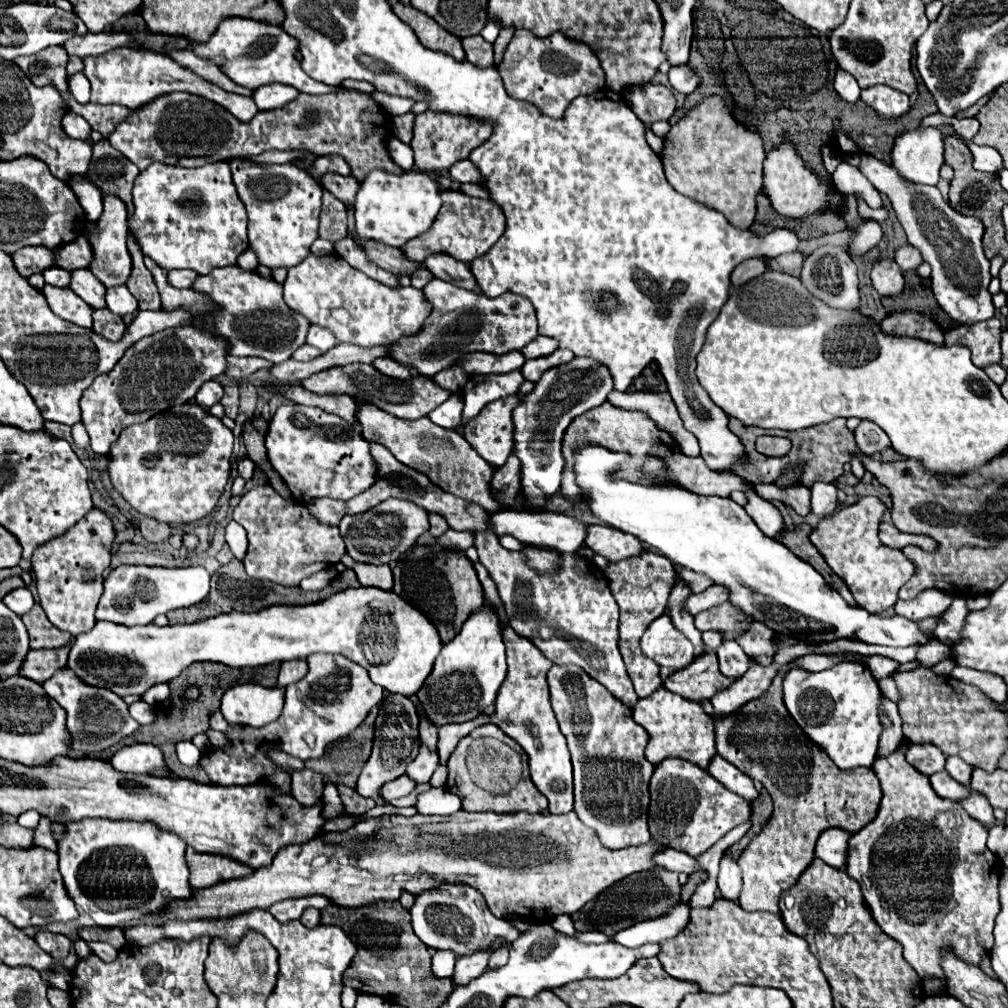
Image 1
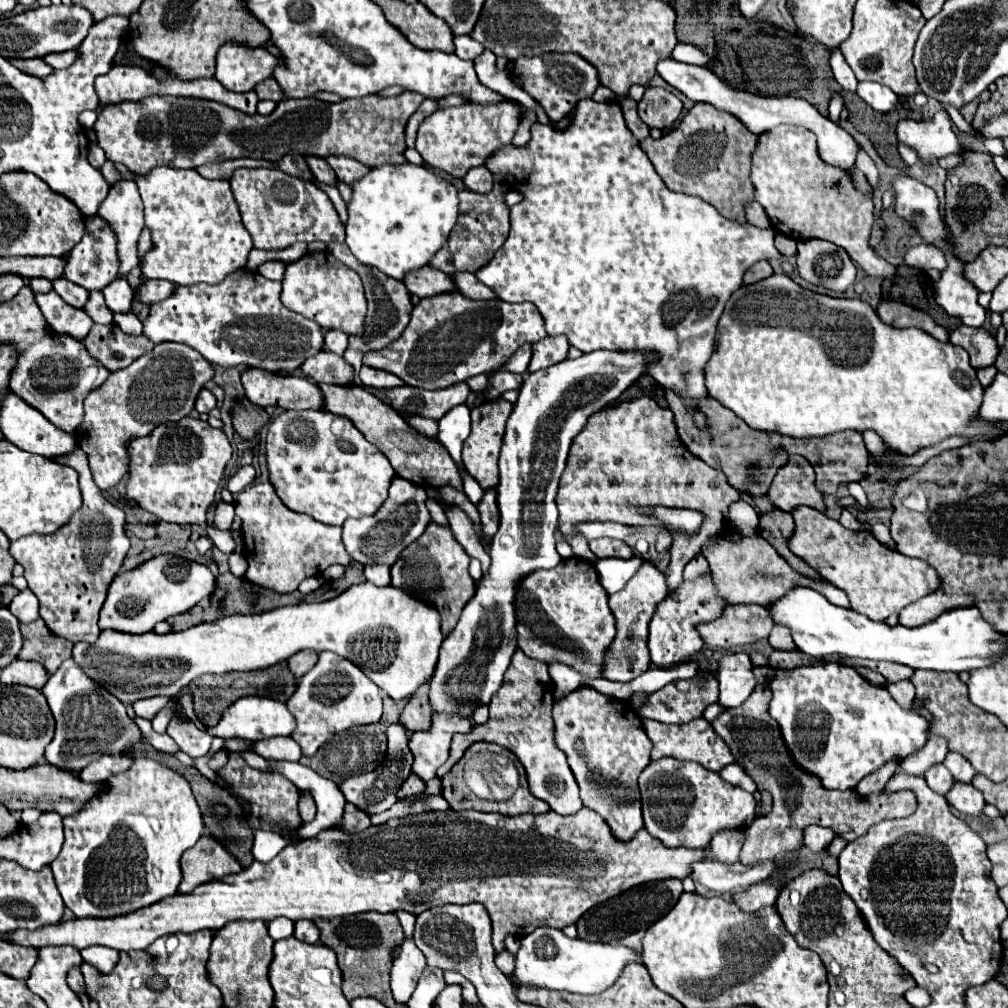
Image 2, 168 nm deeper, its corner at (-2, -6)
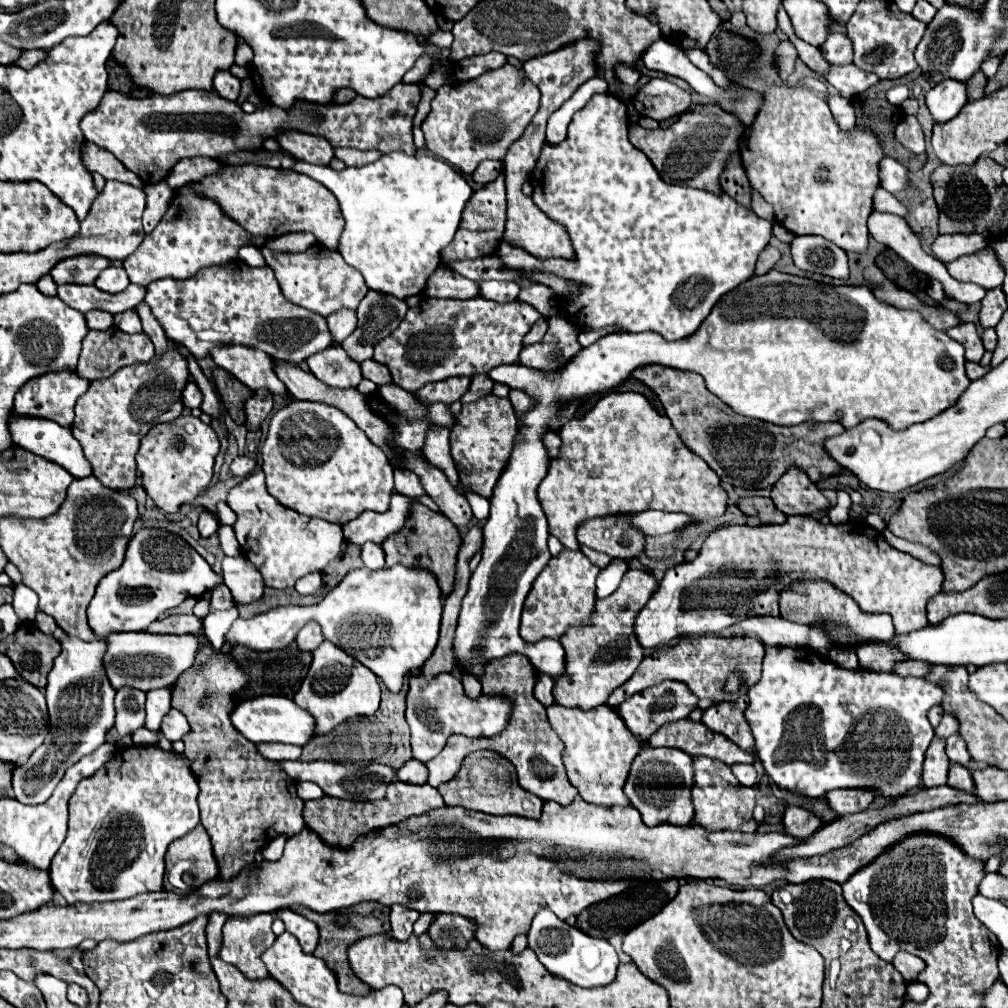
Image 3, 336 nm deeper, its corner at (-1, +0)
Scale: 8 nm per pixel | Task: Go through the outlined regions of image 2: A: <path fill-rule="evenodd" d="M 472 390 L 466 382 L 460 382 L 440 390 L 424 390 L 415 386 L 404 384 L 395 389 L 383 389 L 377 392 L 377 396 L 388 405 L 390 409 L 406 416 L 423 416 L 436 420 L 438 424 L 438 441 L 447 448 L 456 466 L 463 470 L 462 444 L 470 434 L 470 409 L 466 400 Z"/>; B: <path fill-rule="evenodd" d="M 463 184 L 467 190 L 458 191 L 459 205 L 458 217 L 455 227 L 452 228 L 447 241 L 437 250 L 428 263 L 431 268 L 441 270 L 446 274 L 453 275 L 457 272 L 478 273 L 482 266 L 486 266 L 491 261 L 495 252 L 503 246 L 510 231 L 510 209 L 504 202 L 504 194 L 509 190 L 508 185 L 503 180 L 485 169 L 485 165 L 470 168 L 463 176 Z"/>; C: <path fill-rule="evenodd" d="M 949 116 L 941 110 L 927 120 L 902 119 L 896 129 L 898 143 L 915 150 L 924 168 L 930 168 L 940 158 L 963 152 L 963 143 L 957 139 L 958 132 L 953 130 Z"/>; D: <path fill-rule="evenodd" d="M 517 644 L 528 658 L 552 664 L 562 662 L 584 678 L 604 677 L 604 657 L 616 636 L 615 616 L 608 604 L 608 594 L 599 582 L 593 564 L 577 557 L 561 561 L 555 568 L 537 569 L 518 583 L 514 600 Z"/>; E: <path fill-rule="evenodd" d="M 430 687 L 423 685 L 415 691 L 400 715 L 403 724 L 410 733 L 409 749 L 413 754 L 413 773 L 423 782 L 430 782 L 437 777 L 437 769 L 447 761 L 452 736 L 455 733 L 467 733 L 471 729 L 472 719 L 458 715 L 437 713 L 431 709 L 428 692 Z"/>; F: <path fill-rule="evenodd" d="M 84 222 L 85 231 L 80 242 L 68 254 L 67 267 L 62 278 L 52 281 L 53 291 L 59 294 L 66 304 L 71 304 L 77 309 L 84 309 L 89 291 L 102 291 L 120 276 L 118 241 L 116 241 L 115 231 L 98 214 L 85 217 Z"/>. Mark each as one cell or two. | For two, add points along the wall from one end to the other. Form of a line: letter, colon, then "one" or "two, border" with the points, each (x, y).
A: two, border (465, 403), (455, 405), (438, 421)
B: two, border (494, 175), (492, 189), (487, 193), (479, 193), (467, 189)
C: one
D: one
E: two, border (433, 710), (430, 727), (427, 730), (410, 733)
F: two, border (62, 277), (78, 283), (88, 291)

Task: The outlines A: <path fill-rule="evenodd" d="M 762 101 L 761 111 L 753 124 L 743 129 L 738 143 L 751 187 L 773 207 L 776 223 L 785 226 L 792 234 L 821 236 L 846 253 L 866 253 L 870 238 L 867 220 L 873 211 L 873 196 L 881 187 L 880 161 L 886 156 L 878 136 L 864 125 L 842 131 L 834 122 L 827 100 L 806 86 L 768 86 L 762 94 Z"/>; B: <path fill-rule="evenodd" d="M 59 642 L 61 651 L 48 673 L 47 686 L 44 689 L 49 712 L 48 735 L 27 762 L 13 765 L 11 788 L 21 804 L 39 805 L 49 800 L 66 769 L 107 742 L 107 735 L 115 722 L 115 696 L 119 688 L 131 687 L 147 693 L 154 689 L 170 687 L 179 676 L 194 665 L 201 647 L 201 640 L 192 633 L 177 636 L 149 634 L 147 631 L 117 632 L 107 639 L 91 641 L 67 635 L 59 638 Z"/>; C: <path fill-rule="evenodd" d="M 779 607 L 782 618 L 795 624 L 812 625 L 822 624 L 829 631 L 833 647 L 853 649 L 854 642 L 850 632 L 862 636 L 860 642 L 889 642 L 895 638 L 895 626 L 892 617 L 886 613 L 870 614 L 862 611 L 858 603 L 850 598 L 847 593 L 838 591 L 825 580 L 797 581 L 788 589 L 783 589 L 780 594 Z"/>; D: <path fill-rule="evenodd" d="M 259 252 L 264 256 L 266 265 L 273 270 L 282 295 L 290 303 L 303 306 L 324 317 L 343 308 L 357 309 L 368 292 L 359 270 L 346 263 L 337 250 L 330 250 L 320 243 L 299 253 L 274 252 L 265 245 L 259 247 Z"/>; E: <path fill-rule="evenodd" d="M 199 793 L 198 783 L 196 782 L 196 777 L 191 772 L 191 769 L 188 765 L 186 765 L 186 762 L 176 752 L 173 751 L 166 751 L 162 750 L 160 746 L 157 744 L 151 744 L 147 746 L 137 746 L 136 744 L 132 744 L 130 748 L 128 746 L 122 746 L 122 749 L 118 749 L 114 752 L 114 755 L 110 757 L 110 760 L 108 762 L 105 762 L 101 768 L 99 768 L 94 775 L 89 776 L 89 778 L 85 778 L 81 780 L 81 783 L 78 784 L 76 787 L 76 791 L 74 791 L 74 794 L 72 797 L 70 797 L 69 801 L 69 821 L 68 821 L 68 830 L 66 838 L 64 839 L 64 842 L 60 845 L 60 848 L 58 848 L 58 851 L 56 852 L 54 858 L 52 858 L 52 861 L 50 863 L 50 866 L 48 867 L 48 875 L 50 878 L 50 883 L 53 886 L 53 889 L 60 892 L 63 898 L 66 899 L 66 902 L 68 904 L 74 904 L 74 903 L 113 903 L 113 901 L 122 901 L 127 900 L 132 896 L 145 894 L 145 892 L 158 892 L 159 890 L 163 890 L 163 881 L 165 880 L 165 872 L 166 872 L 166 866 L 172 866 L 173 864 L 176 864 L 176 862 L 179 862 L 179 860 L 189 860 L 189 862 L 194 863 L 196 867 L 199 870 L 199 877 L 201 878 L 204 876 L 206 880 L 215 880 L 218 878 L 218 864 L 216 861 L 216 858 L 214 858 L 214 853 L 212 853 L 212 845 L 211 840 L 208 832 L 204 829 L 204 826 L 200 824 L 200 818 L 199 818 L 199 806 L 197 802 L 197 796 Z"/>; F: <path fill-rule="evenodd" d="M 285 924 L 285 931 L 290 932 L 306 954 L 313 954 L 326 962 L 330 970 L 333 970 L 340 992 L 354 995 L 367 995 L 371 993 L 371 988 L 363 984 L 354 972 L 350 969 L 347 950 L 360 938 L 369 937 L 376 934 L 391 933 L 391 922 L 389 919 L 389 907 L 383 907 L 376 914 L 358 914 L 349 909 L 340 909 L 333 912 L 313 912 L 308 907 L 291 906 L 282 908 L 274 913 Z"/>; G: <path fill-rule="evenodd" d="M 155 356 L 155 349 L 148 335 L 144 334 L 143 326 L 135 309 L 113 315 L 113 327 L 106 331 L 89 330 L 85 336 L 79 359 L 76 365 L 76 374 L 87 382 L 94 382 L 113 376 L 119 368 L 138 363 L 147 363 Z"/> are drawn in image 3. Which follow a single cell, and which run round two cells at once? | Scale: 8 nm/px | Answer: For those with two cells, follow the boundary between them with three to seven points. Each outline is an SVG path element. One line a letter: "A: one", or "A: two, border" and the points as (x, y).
A: one
B: two, border (107, 639), (105, 652), (102, 656), (102, 667), (110, 684), (116, 690)
C: one
D: one
E: two, border (199, 823), (178, 837), (165, 850), (165, 866)
F: two, border (289, 908), (307, 917), (315, 924), (319, 939), (313, 953)
G: two, border (113, 327), (116, 326), (127, 333), (142, 332)

